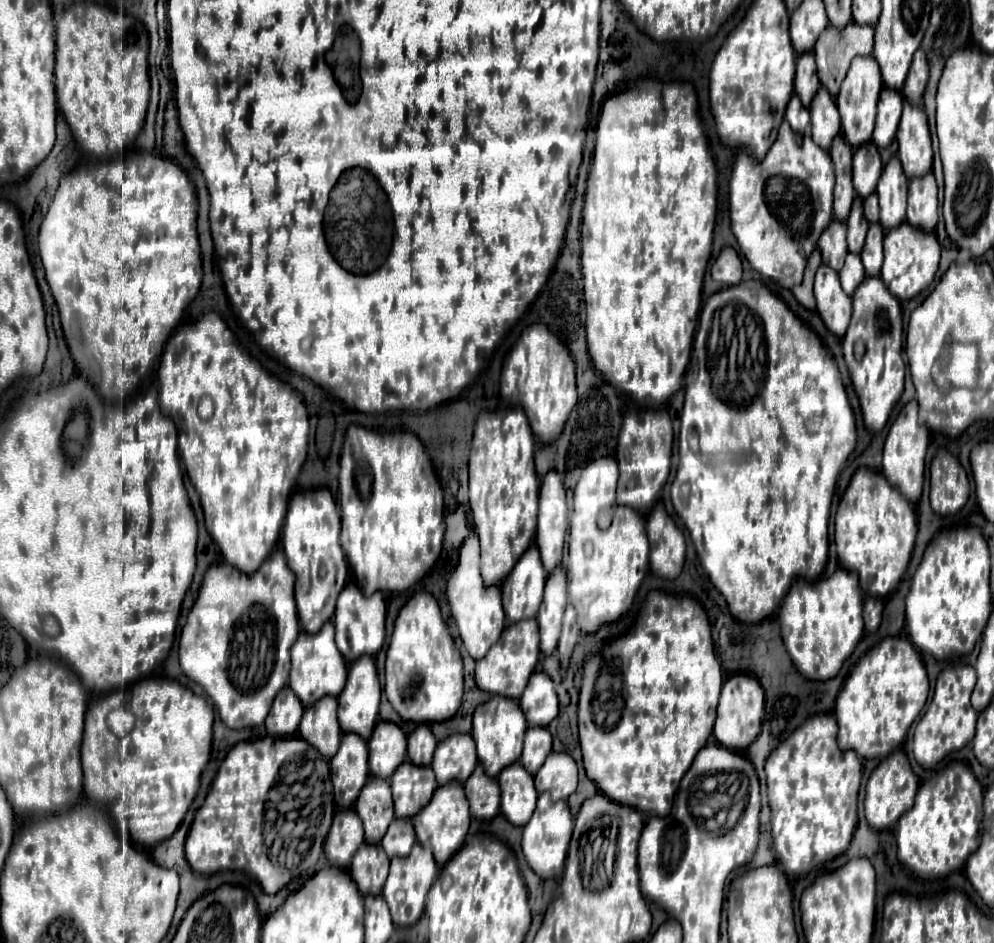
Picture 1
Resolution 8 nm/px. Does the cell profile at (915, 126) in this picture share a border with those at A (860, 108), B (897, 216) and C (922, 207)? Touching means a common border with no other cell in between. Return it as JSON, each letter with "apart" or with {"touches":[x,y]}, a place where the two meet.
{"A":"apart","B":{"touches":[902,166]},"C":{"touches":[920,175]}}

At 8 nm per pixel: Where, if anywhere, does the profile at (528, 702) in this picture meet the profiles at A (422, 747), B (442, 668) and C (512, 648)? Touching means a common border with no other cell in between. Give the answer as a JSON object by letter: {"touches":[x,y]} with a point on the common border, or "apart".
{"A":"apart","B":"apart","C":{"touches":[525,685]}}

